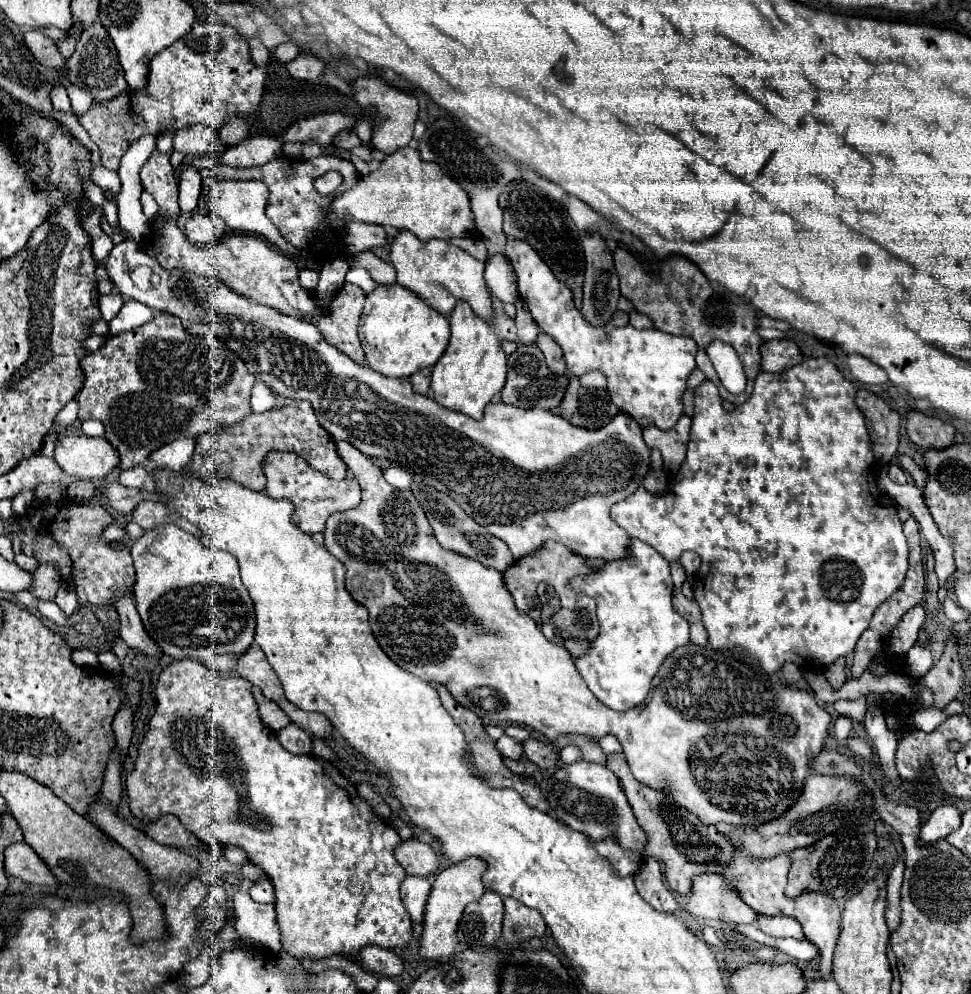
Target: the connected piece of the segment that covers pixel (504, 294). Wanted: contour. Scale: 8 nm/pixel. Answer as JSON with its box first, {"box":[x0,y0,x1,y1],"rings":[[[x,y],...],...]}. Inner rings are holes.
{"box":[484,255,520,303],"rings":[[[492,255],[484,269],[484,279],[492,295],[496,295],[502,303],[516,303],[520,299],[516,291],[516,277],[512,265],[504,255]]]}

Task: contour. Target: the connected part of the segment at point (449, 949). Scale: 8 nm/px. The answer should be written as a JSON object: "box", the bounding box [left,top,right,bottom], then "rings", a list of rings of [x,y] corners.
{"box":[418,857,486,961],"rings":[[[468,857],[456,865],[450,865],[448,869],[444,869],[436,875],[436,881],[432,885],[432,891],[430,891],[430,897],[428,897],[428,903],[424,909],[424,921],[422,921],[422,935],[420,935],[420,947],[418,947],[418,953],[422,959],[436,961],[436,959],[454,955],[454,947],[458,943],[456,929],[458,929],[458,921],[462,917],[462,911],[470,901],[480,899],[482,893],[486,891],[482,887],[484,869],[486,869],[486,865],[482,859]]]}

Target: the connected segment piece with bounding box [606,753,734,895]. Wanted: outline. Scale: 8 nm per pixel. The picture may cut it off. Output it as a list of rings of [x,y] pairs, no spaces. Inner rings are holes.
[[[622,753],[608,755],[606,767],[610,771],[616,771],[616,775],[620,777],[624,793],[634,809],[638,823],[644,827],[644,831],[648,831],[650,841],[648,841],[646,853],[664,861],[664,875],[670,889],[678,891],[680,895],[690,895],[694,875],[708,873],[708,871],[722,873],[722,869],[726,867],[724,865],[726,859],[734,857],[734,847],[726,841],[726,837],[714,825],[702,825],[700,819],[696,819],[696,815],[680,809],[670,797],[664,795],[664,791],[652,789],[636,781]]]

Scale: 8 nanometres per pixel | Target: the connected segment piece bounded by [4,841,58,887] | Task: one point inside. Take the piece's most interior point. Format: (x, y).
(20, 860)

